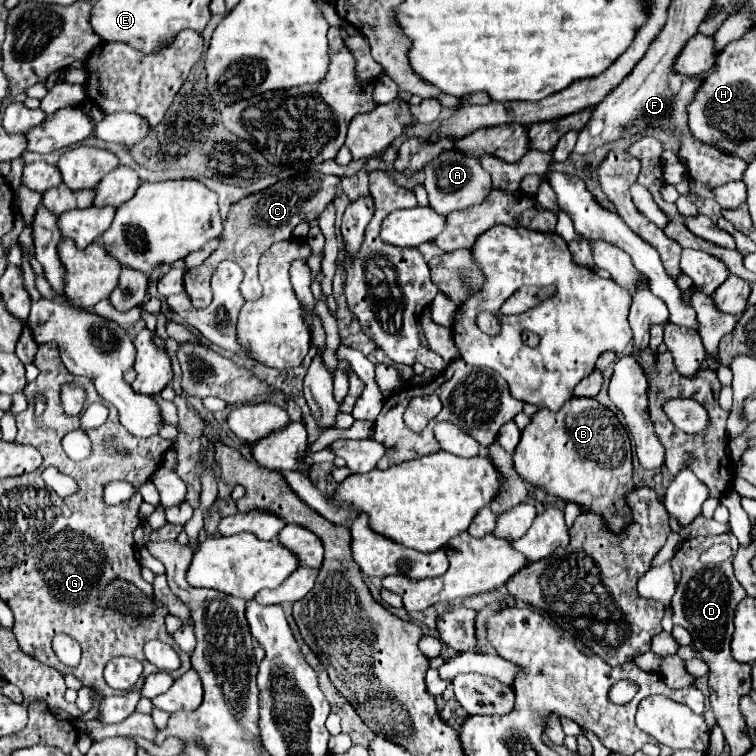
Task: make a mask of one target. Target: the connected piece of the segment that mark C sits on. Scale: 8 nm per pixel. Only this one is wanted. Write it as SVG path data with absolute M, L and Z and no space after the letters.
M306 172L306 174L294 174L286 180L278 180L276 184L268 186L262 192L250 194L236 204L230 206L228 218L224 220L224 230L220 234L218 248L196 268L186 270L184 274L184 286L186 292L196 308L206 308L212 300L210 290L210 276L214 274L216 266L222 260L234 260L244 270L244 280L240 284L240 292L246 300L256 300L262 294L262 286L258 282L258 260L260 256L276 242L286 240L292 236L292 230L296 224L316 220L320 212L336 198L336 186L338 176L326 176L322 172Z

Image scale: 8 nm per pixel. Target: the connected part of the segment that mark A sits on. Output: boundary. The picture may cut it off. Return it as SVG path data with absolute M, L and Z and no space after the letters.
M450 148L450 150L442 152L438 158L434 158L432 162L428 162L426 168L424 168L424 174L426 174L424 188L428 192L430 206L438 214L444 214L444 216L450 214L450 212L464 210L464 208L480 204L488 196L488 192L492 188L490 174L482 168L480 160L470 156L470 154L458 152L456 148Z

